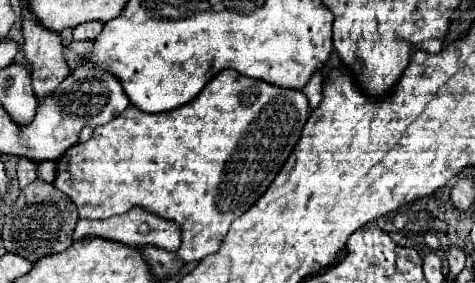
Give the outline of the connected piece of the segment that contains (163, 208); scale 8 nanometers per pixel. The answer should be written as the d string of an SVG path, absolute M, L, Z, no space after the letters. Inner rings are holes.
M225 69L187 105L153 115L129 105L125 113L107 125L95 127L89 141L73 145L59 157L53 185L77 205L81 219L107 219L127 213L131 207L143 207L161 219L177 223L183 239L179 257L185 263L201 261L219 249L231 223L255 205L273 183L273 177L277 177L295 149L307 119L309 103L305 93L281 89Z

